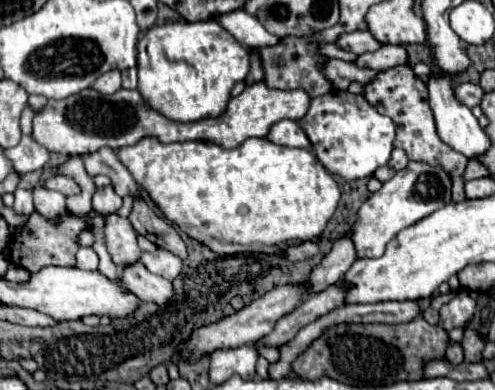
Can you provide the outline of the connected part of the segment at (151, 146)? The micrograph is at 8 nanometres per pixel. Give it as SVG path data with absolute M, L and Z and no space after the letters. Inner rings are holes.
M144 137L140 143L122 147L116 153L136 183L148 191L150 199L158 205L164 217L216 255L266 253L284 257L288 247L318 239L340 201L338 183L312 151L282 147L268 139L250 137L236 149L224 149L210 141L162 145L154 137Z

